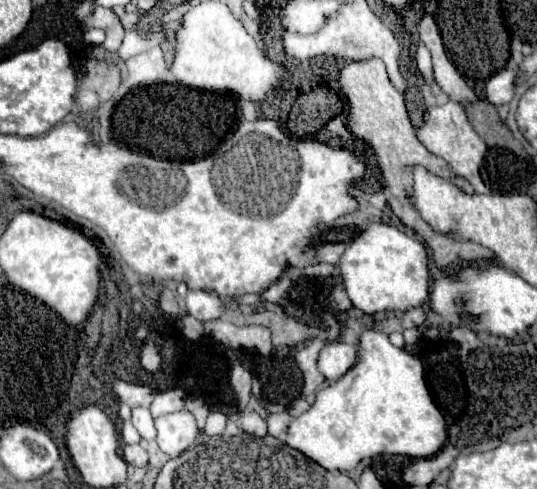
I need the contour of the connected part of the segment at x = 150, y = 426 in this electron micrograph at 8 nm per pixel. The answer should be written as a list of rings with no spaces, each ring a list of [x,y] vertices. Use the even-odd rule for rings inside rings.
[[[142,406],[132,408],[132,424],[134,424],[134,428],[140,432],[140,436],[146,438],[146,440],[150,440],[150,438],[156,436],[154,420],[152,420],[148,408],[142,408]]]

